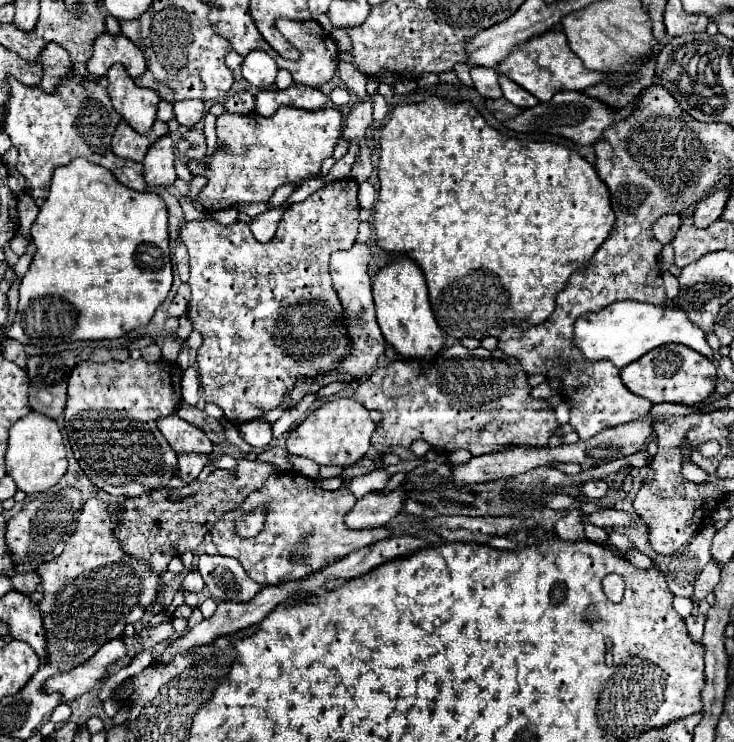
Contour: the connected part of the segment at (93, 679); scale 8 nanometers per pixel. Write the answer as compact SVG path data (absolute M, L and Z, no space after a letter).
M118 636L118 640L104 644L88 662L46 680L46 692L58 692L62 694L62 702L72 702L84 692L92 690L108 674L108 666L114 664L114 660L120 660L124 654L124 638Z

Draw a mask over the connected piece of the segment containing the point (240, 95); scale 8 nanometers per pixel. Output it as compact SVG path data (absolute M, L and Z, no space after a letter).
M246 90L242 92L236 92L232 96L228 96L228 100L224 102L226 110L228 112L242 112L242 114L248 114L254 110L254 96Z

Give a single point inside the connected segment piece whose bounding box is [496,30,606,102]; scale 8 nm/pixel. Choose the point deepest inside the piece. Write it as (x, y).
(545, 65)

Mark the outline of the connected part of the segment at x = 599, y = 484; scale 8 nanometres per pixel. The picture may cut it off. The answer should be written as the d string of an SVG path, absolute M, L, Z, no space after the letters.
M590 480L590 482L582 484L582 492L584 492L584 496L586 496L588 500L598 500L598 498L606 496L608 486L606 486L604 480Z

